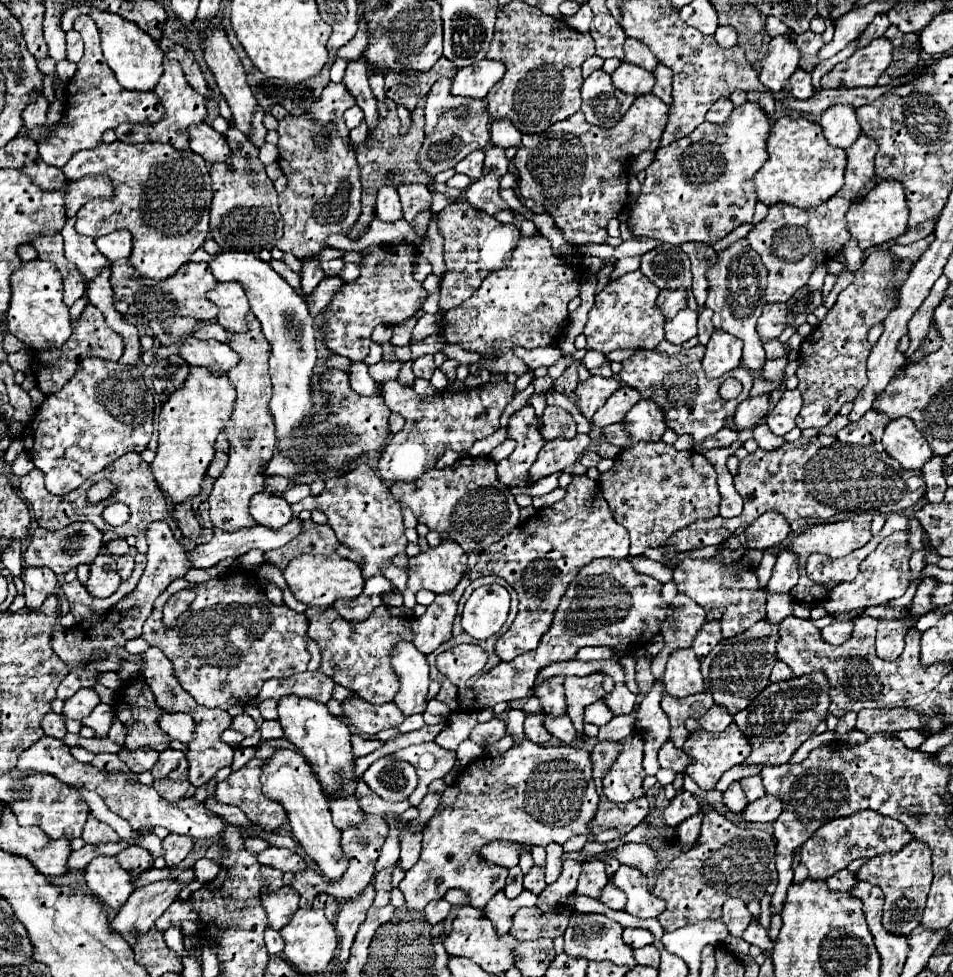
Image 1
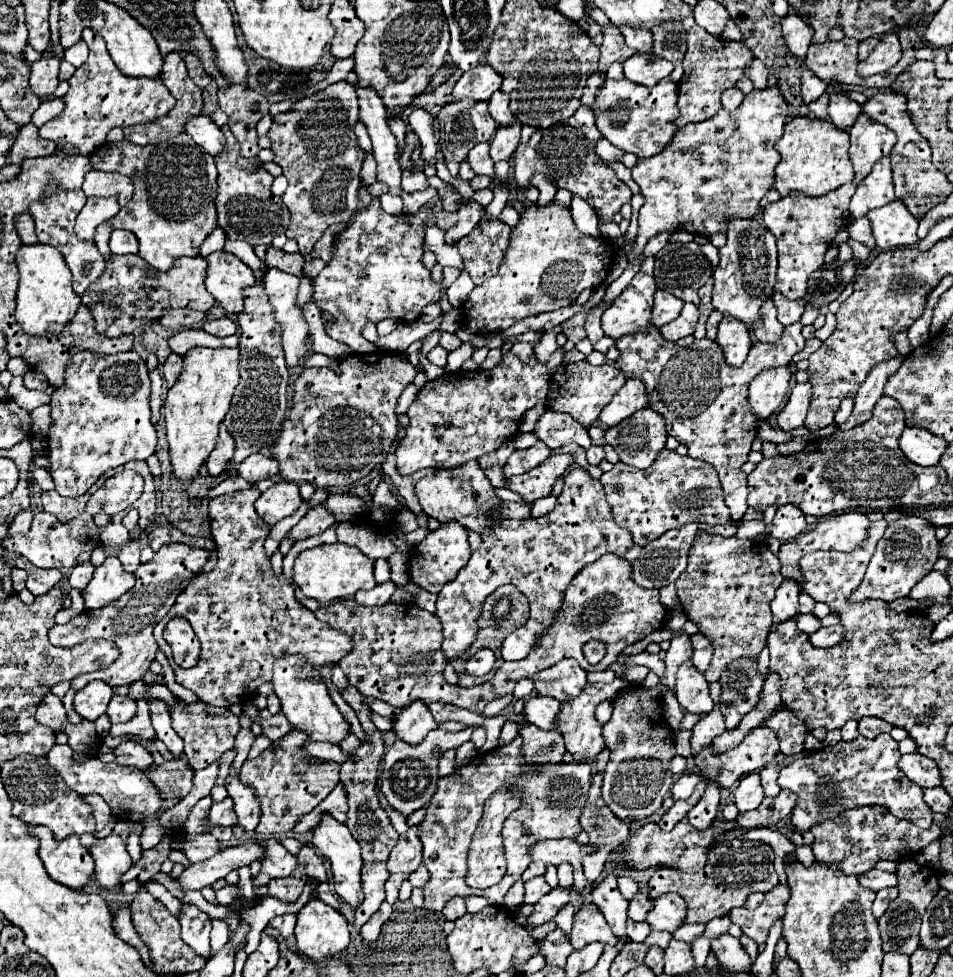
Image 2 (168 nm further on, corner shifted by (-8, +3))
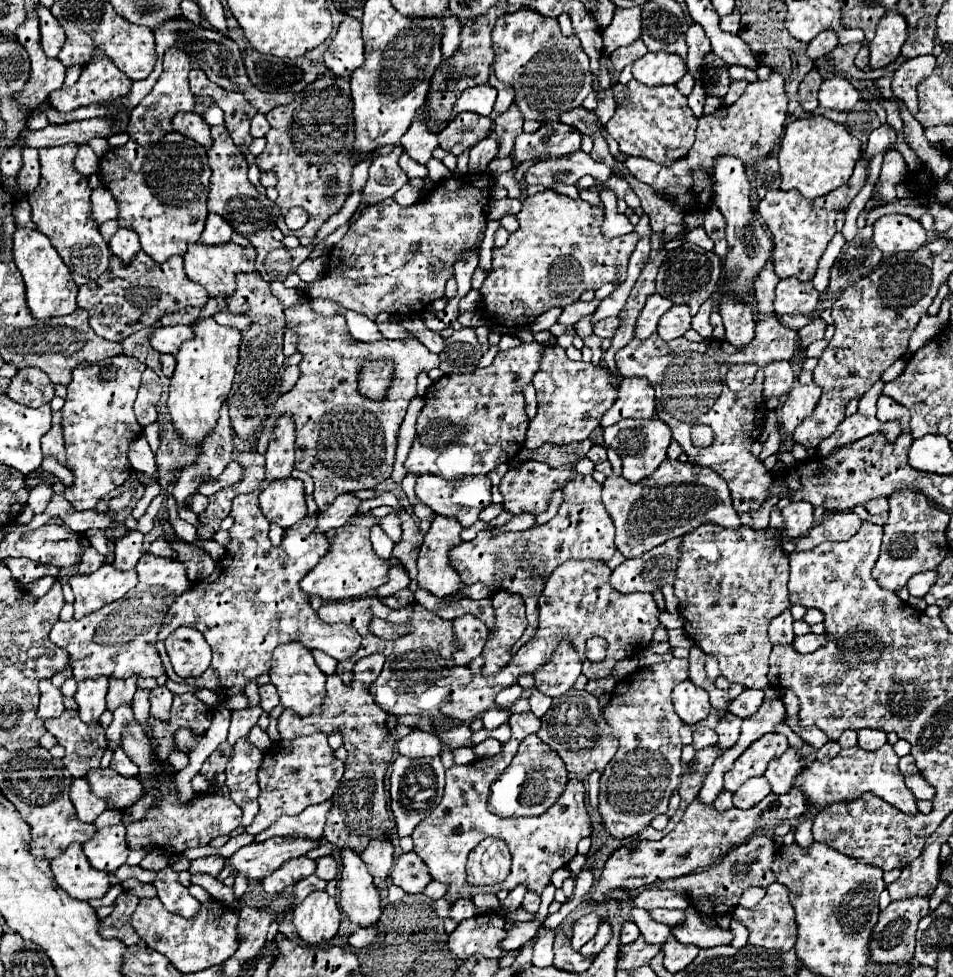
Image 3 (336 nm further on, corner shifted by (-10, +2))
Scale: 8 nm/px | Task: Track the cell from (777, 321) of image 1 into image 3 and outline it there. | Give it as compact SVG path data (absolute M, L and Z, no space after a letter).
M783 278L777 284L773 308L777 316L783 314L813 314L819 302L819 292L811 282L799 282L797 278Z

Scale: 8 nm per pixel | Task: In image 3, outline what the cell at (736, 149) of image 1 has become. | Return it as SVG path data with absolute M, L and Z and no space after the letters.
M771 72L767 80L751 82L745 94L733 106L723 106L717 112L699 118L697 138L687 158L681 158L671 166L661 166L651 160L631 156L627 158L625 166L639 182L645 182L651 188L661 190L663 198L677 202L687 210L705 212L709 210L713 198L711 170L715 158L719 154L731 154L735 158L741 158L743 164L755 164L767 158L769 154L773 154L777 142L781 140L781 134L785 130L785 116L787 116L787 94L783 88L783 76Z

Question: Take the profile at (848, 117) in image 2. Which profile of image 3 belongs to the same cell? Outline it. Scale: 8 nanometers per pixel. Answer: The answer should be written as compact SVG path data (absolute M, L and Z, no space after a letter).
M831 74L819 88L819 106L833 110L851 110L861 100L855 86L839 74Z

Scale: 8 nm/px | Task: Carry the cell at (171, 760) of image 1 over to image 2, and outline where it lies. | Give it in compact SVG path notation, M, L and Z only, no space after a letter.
M149 701L151 707L151 721L155 729L155 737L161 739L171 755L177 759L183 755L183 741L177 737L177 733L171 727L171 717L169 717L169 707L163 701Z

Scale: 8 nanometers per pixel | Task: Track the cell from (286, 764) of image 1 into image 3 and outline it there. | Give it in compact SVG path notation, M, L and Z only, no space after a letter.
M345 848L341 850L341 862L343 862L339 892L341 910L353 924L361 928L371 928L381 918L379 890L375 888L373 878L367 872L367 866L363 866L359 854Z

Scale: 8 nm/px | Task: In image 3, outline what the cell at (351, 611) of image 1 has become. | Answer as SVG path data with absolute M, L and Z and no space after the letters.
M393 566L389 570L389 582L383 584L381 588L377 588L377 596L391 596L395 594L397 590L401 588L407 588L409 586L409 576L407 576L407 570L403 566Z

